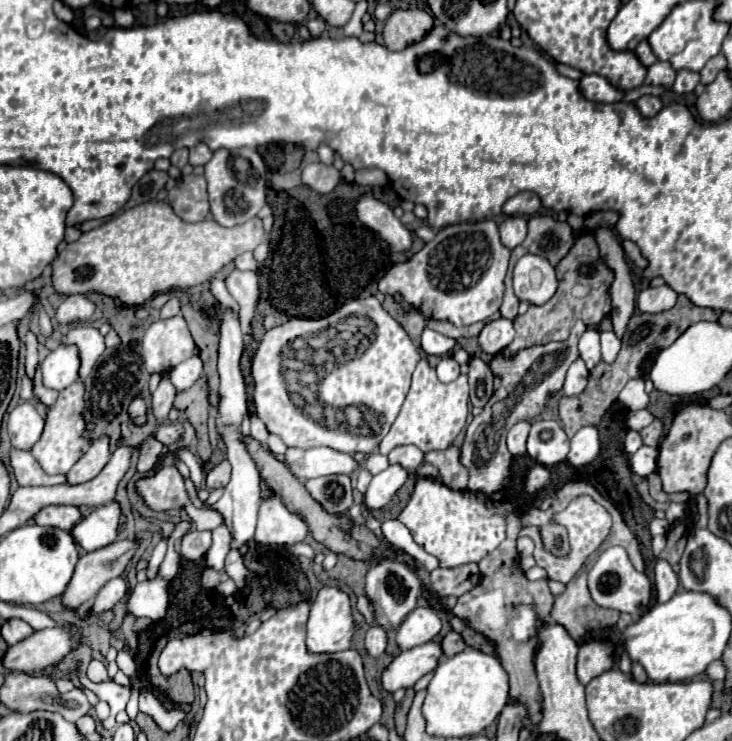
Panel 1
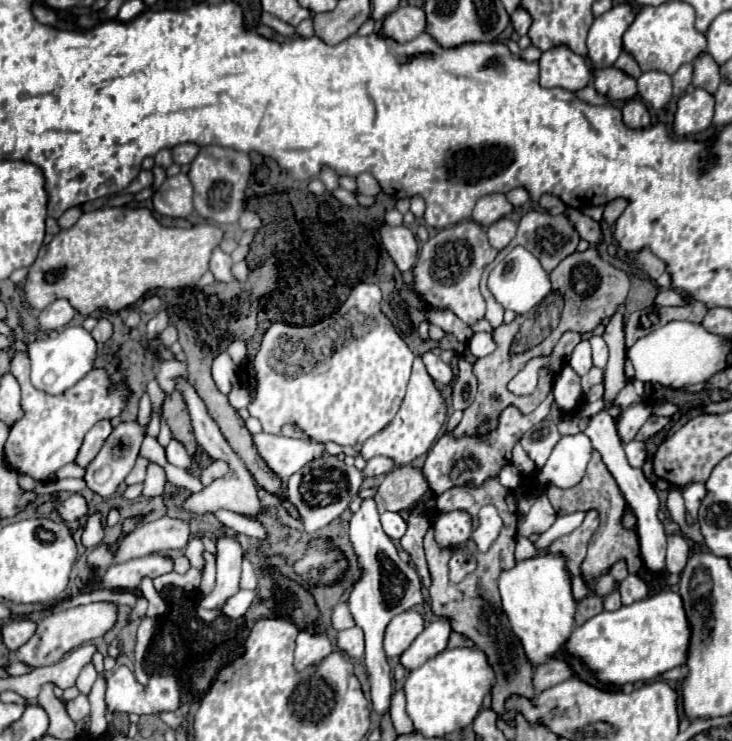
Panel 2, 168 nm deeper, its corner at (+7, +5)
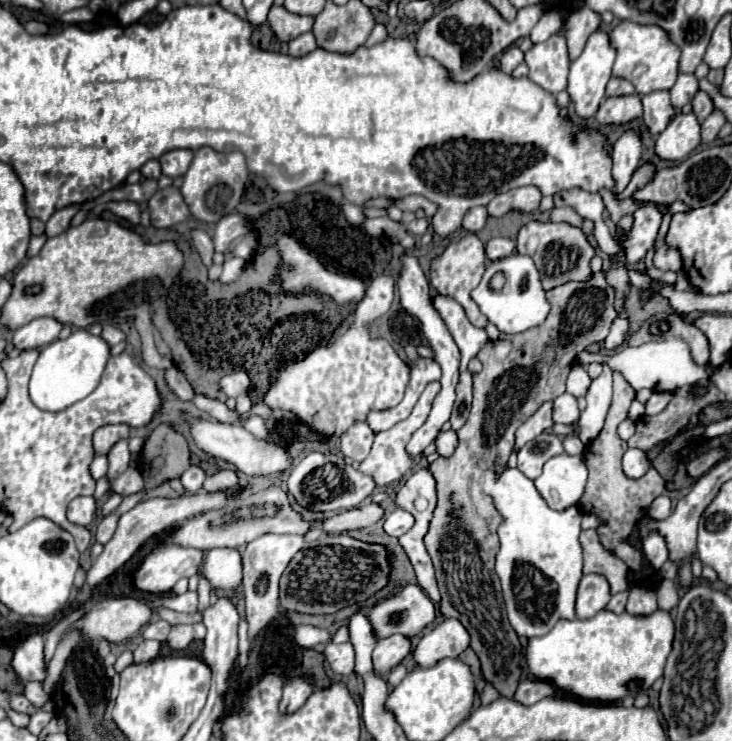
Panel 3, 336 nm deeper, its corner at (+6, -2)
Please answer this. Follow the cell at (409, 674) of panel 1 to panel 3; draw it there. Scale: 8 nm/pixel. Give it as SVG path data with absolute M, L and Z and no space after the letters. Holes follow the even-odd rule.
M446 619L426 633L416 651L414 659L422 667L432 667L444 657L458 657L470 645L470 635L458 619Z

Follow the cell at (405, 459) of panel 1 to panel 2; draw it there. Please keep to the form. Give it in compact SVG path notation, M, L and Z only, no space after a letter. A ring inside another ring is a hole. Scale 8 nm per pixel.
M325 454L321 460L309 462L305 468L301 468L299 472L295 472L289 478L289 482L287 482L287 496L295 504L295 508L299 510L301 522L305 526L305 532L315 532L315 530L327 526L329 522L333 522L335 518L339 518L343 514L343 510L357 496L361 480L365 476L387 474L393 468L395 468L393 460L389 460L387 456L375 456L375 458L371 458L367 462L367 468L363 472L359 472L355 466L347 466L337 456Z

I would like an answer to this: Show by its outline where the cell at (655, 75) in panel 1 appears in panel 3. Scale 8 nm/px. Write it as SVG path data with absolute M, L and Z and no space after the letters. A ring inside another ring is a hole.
M654 91L650 95L644 95L642 105L644 105L644 123L650 135L660 135L674 117L674 107L670 105L670 93Z

